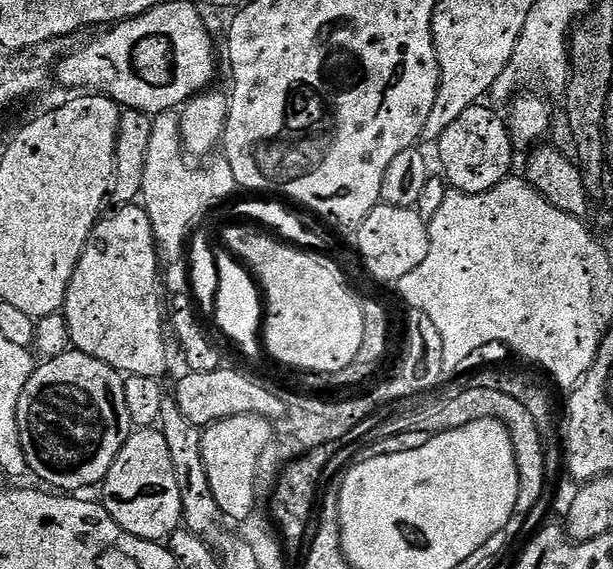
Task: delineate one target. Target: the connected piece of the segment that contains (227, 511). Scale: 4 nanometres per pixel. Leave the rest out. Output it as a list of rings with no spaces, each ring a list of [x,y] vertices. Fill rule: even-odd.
[[[258,415],[232,416],[218,420],[203,428],[202,461],[206,465],[206,477],[210,481],[210,493],[218,501],[218,509],[225,520],[243,521],[257,510],[254,495],[255,477],[258,473],[258,457],[274,436],[273,420]]]

